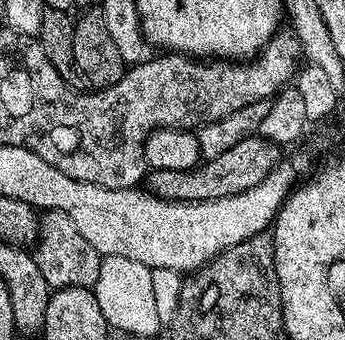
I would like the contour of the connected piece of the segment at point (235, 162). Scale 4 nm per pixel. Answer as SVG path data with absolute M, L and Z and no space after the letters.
M256 134L246 137L245 141L221 153L220 156L208 158L205 162L189 171L177 169L152 170L149 175L149 190L152 195L168 199L169 201L181 201L182 203L196 203L197 201L213 201L217 197L233 197L233 193L245 193L245 189L253 189L253 185L261 185L261 181L273 172L273 169L281 162L280 144L264 139Z

